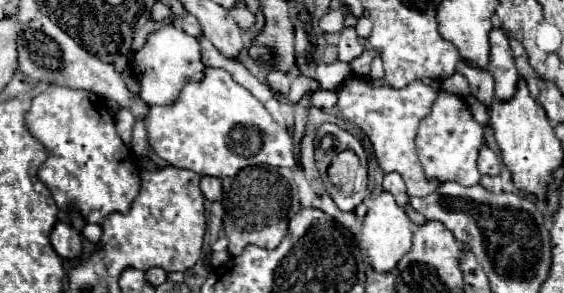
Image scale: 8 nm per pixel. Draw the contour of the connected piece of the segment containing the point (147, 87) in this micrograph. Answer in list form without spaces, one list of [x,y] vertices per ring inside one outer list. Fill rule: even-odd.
[[[168,24],[148,34],[146,44],[134,54],[130,68],[132,68],[134,78],[140,84],[138,96],[148,106],[168,106],[178,100],[180,88],[184,88],[188,80],[204,78],[206,66],[202,62],[202,48],[198,44],[198,38],[186,34],[178,24]]]

